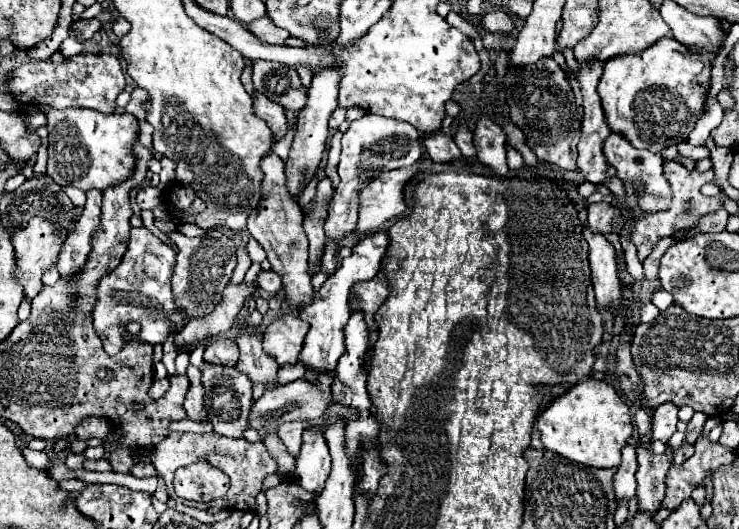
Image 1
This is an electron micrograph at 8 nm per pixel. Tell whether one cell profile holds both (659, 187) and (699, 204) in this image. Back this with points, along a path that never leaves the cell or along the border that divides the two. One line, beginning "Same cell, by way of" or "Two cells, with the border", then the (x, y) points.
Two cells, with the border (651, 214), (667, 211), (672, 204), (673, 191), (663, 170), (665, 161)

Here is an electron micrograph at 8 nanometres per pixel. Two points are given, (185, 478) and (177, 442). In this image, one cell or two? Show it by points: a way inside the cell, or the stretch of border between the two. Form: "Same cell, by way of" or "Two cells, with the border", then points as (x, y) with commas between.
Two cells, with the border (225, 474), (217, 467), (210, 465), (210, 462), (200, 461), (179, 468), (175, 472), (173, 480)

